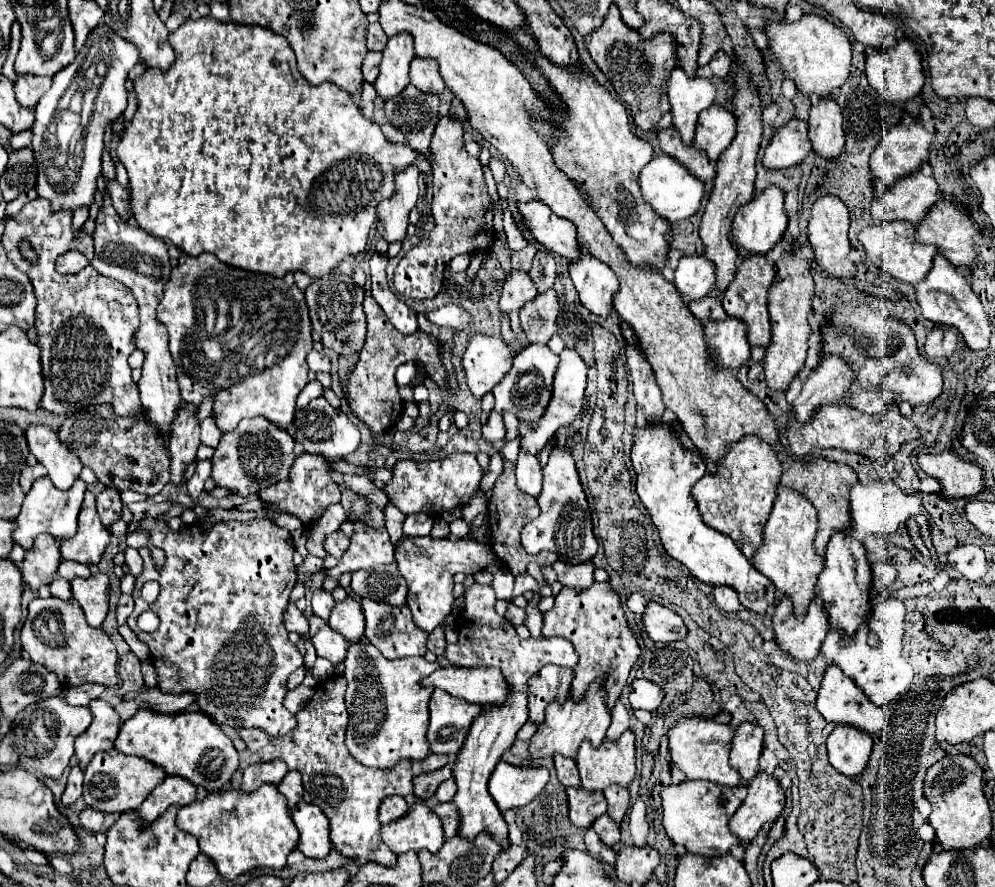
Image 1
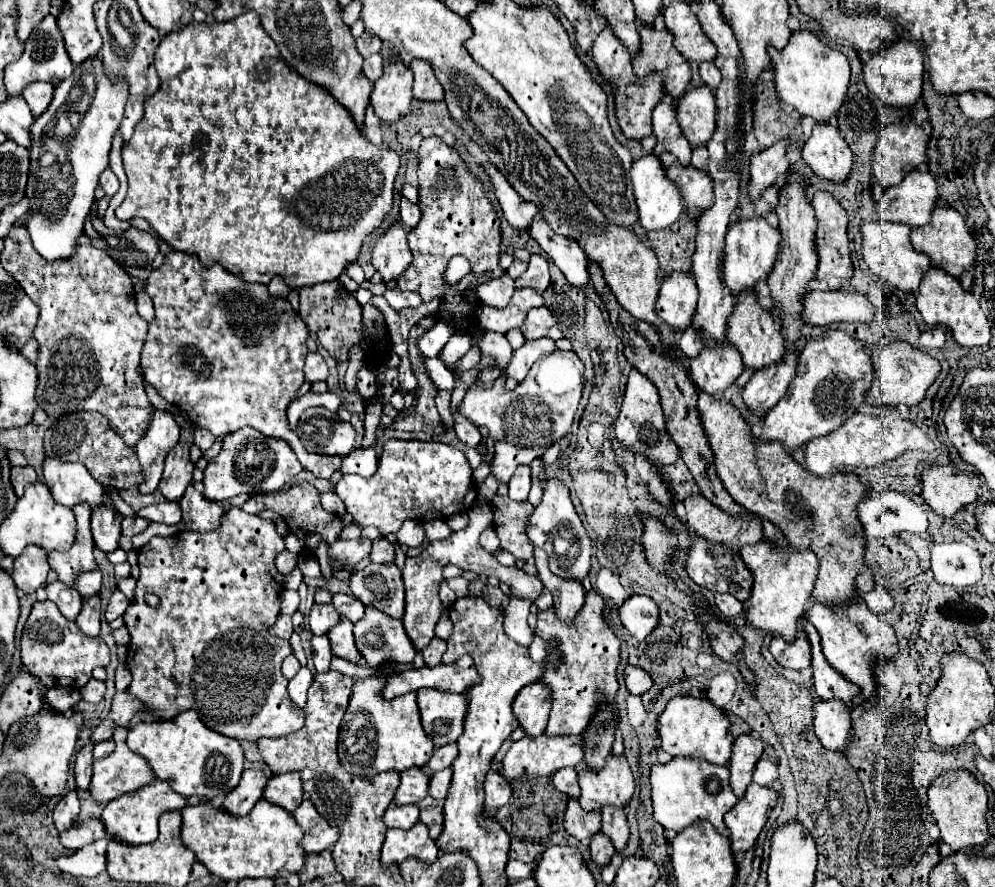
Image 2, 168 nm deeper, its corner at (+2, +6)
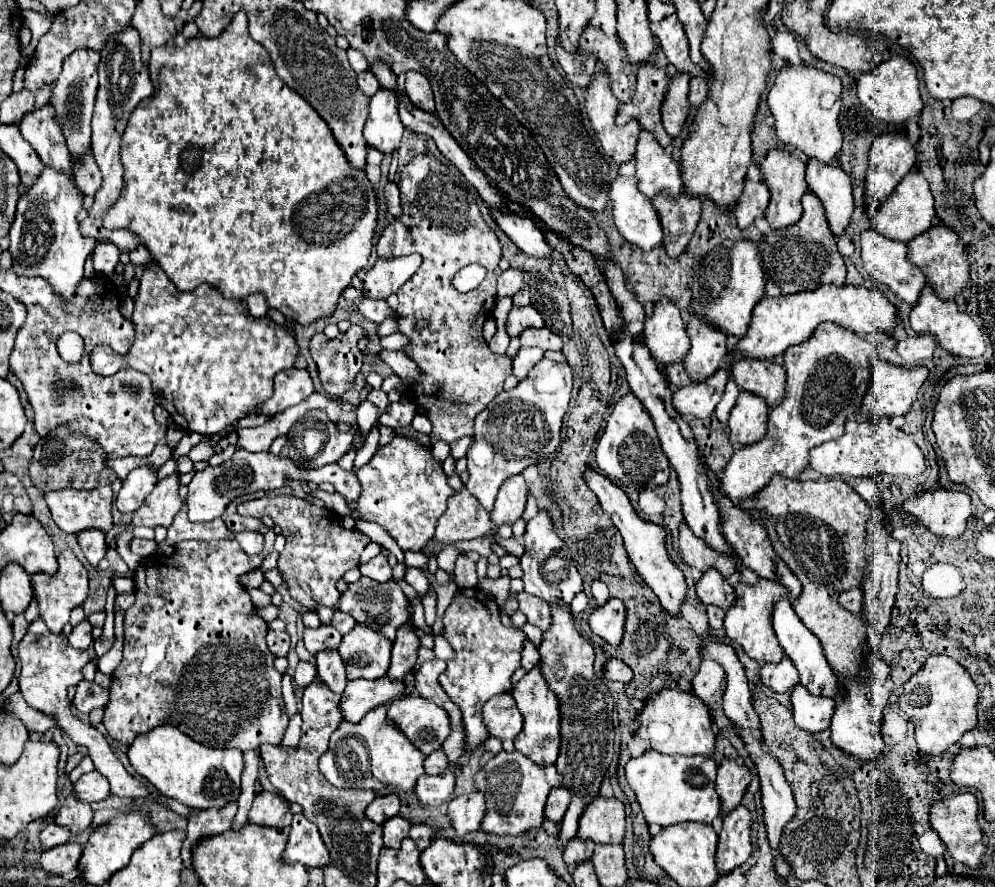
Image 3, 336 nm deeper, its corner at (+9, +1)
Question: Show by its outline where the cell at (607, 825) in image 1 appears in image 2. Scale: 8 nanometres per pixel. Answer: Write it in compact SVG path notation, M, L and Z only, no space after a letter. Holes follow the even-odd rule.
M600 830L598 834L592 836L592 842L590 842L590 852L592 852L592 860L598 864L598 866L606 866L610 862L610 858L614 856L614 846L612 842L608 842L608 838L604 838L604 832Z

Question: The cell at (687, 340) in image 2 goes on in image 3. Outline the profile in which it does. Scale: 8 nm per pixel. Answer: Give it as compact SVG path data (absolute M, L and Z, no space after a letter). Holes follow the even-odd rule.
M675 363L675 365L665 367L665 375L667 375L667 381L671 385L671 391L675 391L675 389L685 387L685 385L691 383L691 379L687 377L687 373L685 373L685 369L683 369L681 363Z

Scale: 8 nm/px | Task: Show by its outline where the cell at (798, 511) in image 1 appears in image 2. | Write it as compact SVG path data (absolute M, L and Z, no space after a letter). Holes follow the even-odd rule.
M756 542L748 544L740 550L742 560L754 574L754 586L750 594L750 608L748 608L748 622L756 628L762 628L770 634L782 634L788 642L796 638L800 614L808 608L808 598L812 596L814 580L818 574L818 560L812 550L796 550L792 544L788 548L776 550L772 542Z

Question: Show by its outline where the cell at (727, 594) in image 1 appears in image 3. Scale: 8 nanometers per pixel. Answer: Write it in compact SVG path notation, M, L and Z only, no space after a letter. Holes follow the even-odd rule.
M709 605L707 607L707 617L709 617L709 627L711 629L721 629L723 627L723 619L725 619L725 611L719 607Z

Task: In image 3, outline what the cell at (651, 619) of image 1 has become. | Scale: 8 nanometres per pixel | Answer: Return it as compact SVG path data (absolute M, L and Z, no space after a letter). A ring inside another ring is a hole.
M609 599L605 605L597 607L589 617L589 629L593 635L601 637L609 645L617 647L623 637L623 625L625 625L625 607L619 599Z

